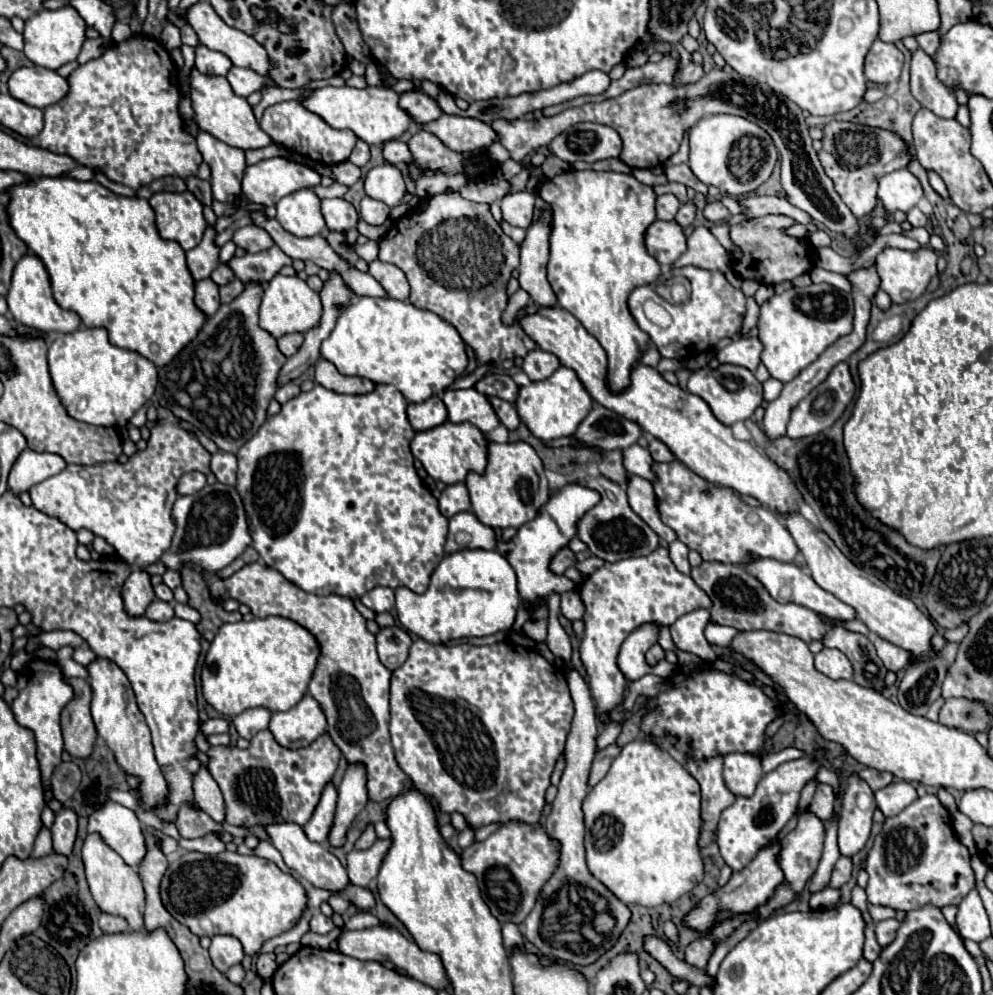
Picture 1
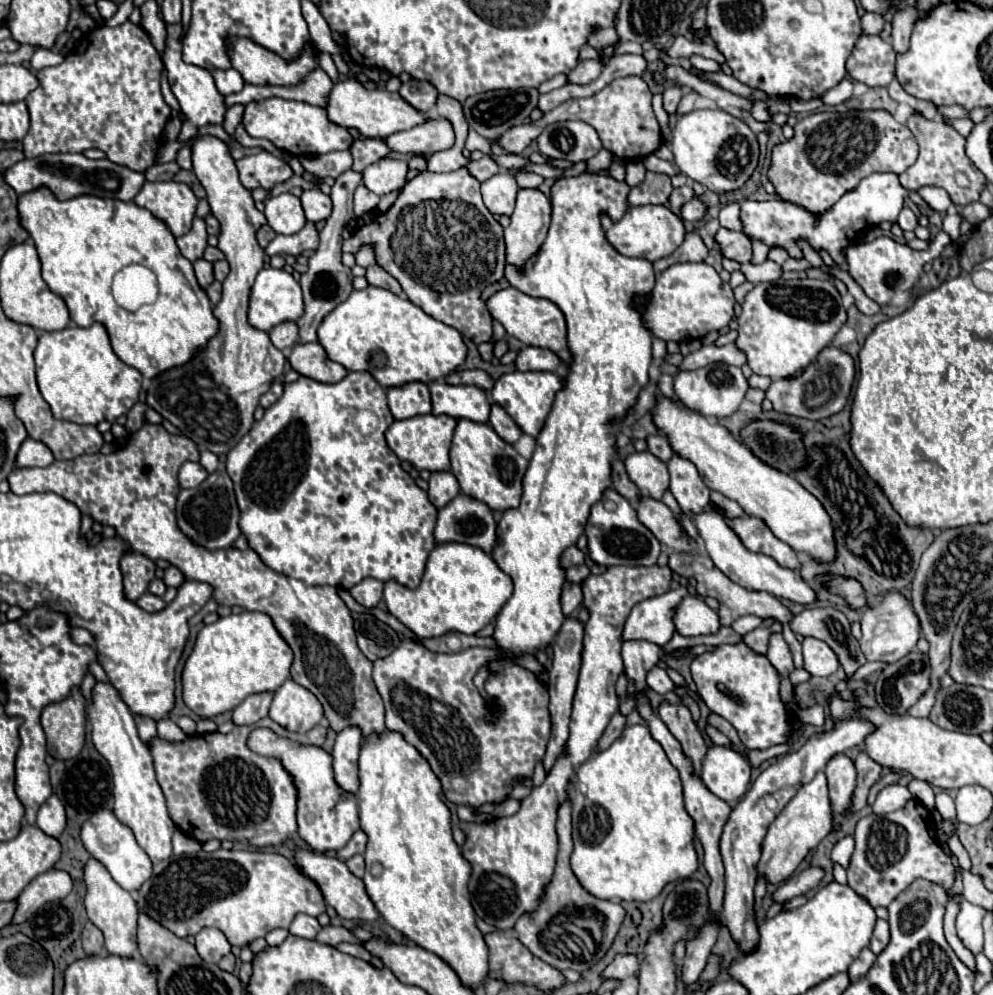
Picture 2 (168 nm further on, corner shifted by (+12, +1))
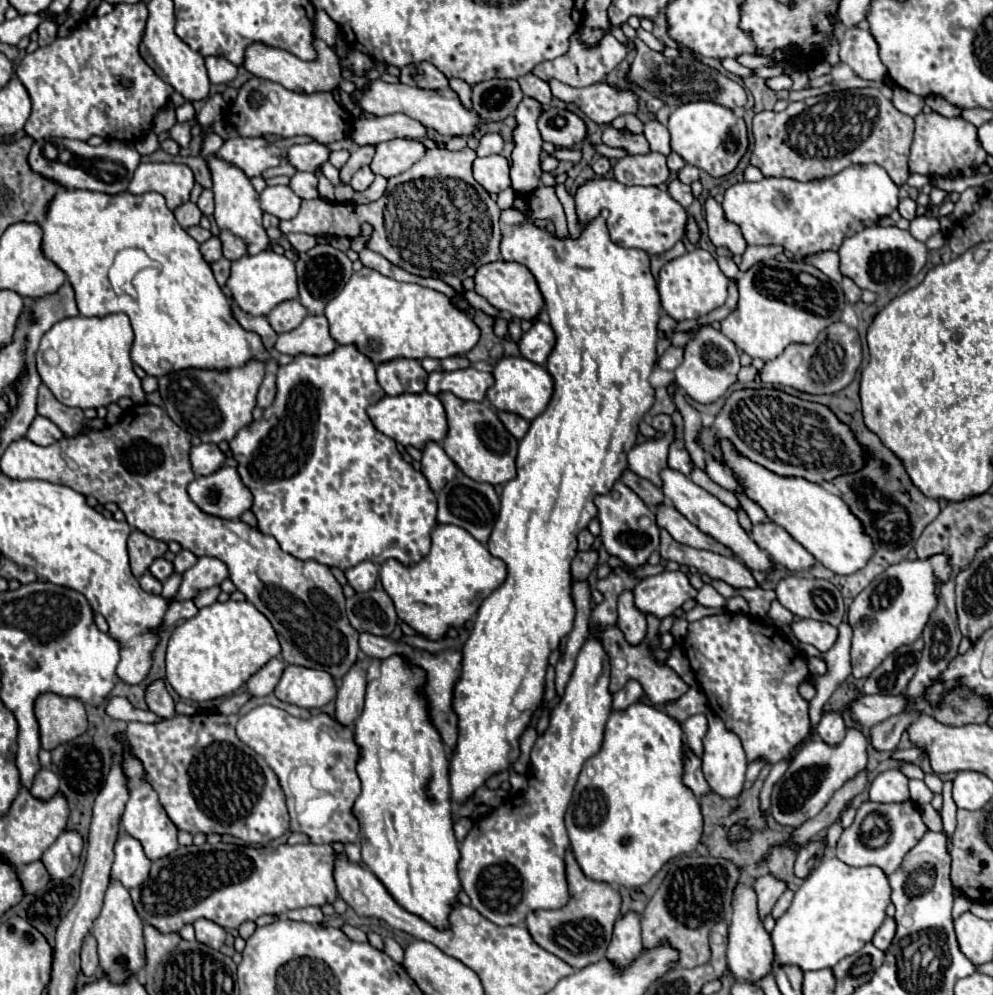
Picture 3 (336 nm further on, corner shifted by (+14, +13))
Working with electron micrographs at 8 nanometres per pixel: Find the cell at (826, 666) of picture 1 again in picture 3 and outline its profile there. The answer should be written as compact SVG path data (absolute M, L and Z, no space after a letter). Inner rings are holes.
M800 619L792 623L792 631L800 643L808 643L822 653L826 653L836 643L836 637L838 637L836 627L814 619Z

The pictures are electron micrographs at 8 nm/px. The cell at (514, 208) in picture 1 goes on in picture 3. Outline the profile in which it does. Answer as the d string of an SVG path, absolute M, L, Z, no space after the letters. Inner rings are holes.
M502 155L476 157L476 161L474 161L474 179L488 193L500 193L500 191L510 187L508 169L510 169L510 161Z

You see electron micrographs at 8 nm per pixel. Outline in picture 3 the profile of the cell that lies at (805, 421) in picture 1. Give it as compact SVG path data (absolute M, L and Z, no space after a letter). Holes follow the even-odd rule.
M838 321L824 329L812 345L790 345L784 349L780 357L766 361L766 365L760 371L760 379L766 385L792 387L802 393L832 395L850 385L860 363L862 363L862 345L858 333L846 327L842 321Z

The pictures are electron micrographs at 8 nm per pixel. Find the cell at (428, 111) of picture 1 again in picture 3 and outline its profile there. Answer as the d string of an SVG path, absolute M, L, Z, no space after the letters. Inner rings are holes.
M418 63L406 65L400 69L400 83L420 87L420 89L448 89L448 79L432 65L432 63Z

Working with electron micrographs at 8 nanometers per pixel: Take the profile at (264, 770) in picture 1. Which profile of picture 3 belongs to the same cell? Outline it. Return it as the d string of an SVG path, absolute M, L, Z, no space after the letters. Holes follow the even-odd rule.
M274 695L250 699L240 713L198 713L176 715L158 723L128 723L128 741L134 755L144 763L144 771L152 787L160 795L174 825L188 833L228 833L246 843L270 843L290 829L290 815L276 773L266 765L264 757L250 751L236 739L234 727L244 711L258 705L274 705L280 709L300 709L278 701Z

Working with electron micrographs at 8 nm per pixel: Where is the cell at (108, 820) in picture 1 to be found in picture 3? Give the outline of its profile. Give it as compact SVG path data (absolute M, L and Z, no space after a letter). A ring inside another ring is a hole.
M120 831L118 841L114 845L114 863L112 863L112 879L118 879L124 887L132 889L146 881L150 871L150 859L146 857L142 843L130 833Z

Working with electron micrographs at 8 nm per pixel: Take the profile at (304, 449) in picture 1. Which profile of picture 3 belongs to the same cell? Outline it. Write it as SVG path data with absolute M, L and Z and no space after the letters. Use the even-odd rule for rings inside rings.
M338 345L334 353L324 355L324 357L312 357L312 355L296 355L294 361L290 365L280 365L278 369L278 379L276 379L276 399L270 407L264 409L264 415L260 421L252 421L250 425L242 427L238 431L238 435L230 441L230 451L238 463L238 475L242 479L242 483L248 487L248 491L254 497L252 503L252 513L256 515L258 521L258 529L264 535L272 535L280 549L302 559L314 559L326 567L338 567L342 571L362 563L362 561L372 561L376 565L388 561L388 559L396 559L406 567L416 565L422 557L426 557L426 553L430 551L430 533L436 525L436 495L432 493L426 477L416 471L410 463L406 463L402 459L402 455L396 449L396 443L386 437L384 433L380 433L366 409L374 403L378 403L386 393L382 391L382 387L376 381L376 367L372 365L372 361L368 357L364 357L354 345Z

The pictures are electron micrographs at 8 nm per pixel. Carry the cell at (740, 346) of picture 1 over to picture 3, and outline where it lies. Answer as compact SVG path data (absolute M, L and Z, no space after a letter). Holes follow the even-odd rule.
M670 345L670 347L666 349L666 353L660 357L658 367L660 367L660 369L674 371L674 369L682 363L682 357L684 357L684 347L674 347L674 345Z

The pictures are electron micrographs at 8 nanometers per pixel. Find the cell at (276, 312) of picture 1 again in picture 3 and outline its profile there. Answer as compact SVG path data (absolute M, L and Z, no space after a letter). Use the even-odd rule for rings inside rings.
M262 251L258 255L244 255L232 263L232 273L228 279L228 289L236 305L248 315L268 315L278 303L298 299L298 283L294 263L274 251Z

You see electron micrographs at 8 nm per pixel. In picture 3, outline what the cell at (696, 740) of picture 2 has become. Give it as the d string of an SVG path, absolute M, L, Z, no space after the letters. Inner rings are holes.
M648 615L648 635L646 635L646 641L638 647L632 647L624 641L624 635L618 627L608 627L602 635L602 645L610 657L610 669L612 669L612 679L610 679L610 693L616 693L618 689L622 689L622 685L626 685L628 679L636 679L642 687L644 687L644 693L646 697L652 701L652 705L658 705L658 707L666 707L666 703L670 701L678 701L678 697L682 697L682 693L686 693L688 685L668 667L668 665L658 665L654 659L652 659L652 653L650 653L650 647L658 647L660 643L660 637L658 637L658 625L660 625L660 619Z

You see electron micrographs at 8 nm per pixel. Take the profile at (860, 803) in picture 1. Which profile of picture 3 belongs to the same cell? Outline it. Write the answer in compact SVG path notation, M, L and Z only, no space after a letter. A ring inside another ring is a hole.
M824 713L816 731L818 737L828 745L840 745L842 737L846 735L846 725L840 713Z

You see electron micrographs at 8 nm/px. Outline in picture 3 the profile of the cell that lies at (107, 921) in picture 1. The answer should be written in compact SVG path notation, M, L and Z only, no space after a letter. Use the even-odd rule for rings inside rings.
M88 933L84 937L84 943L82 943L82 971L84 975L94 975L96 969L98 969L98 953L96 953L96 939L92 933Z

